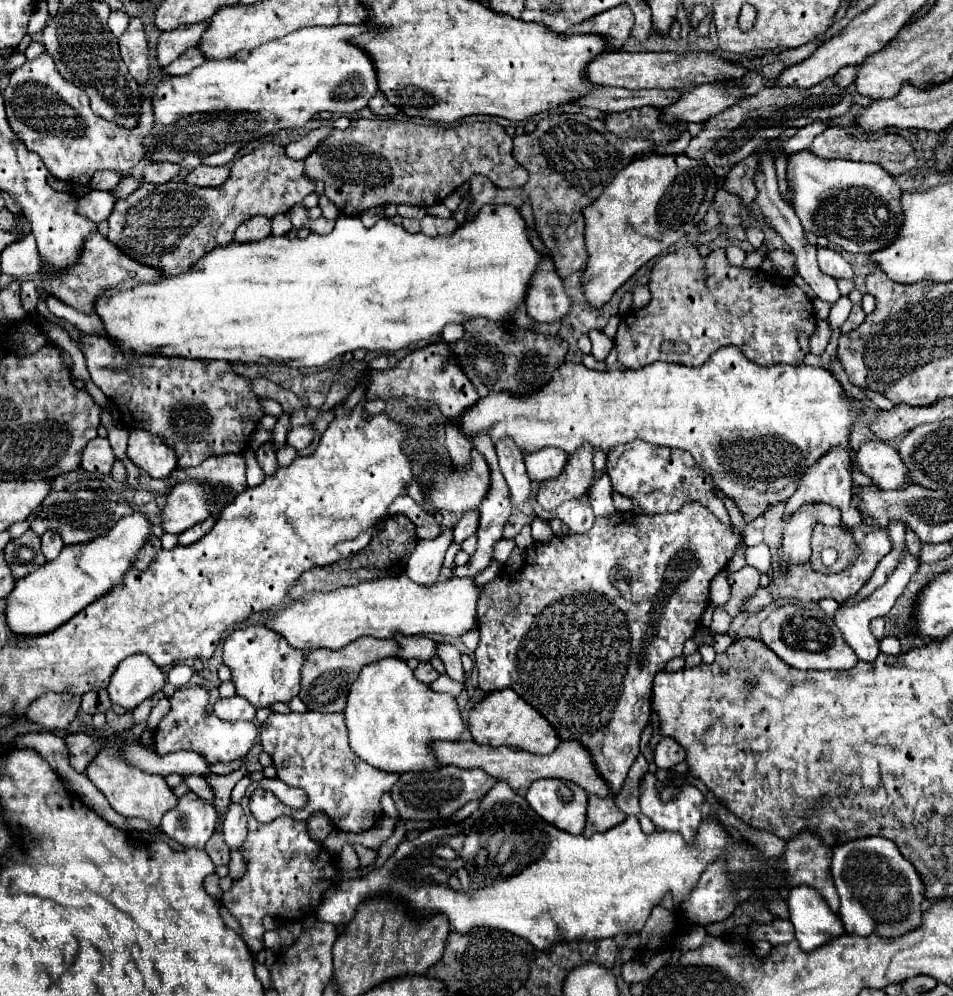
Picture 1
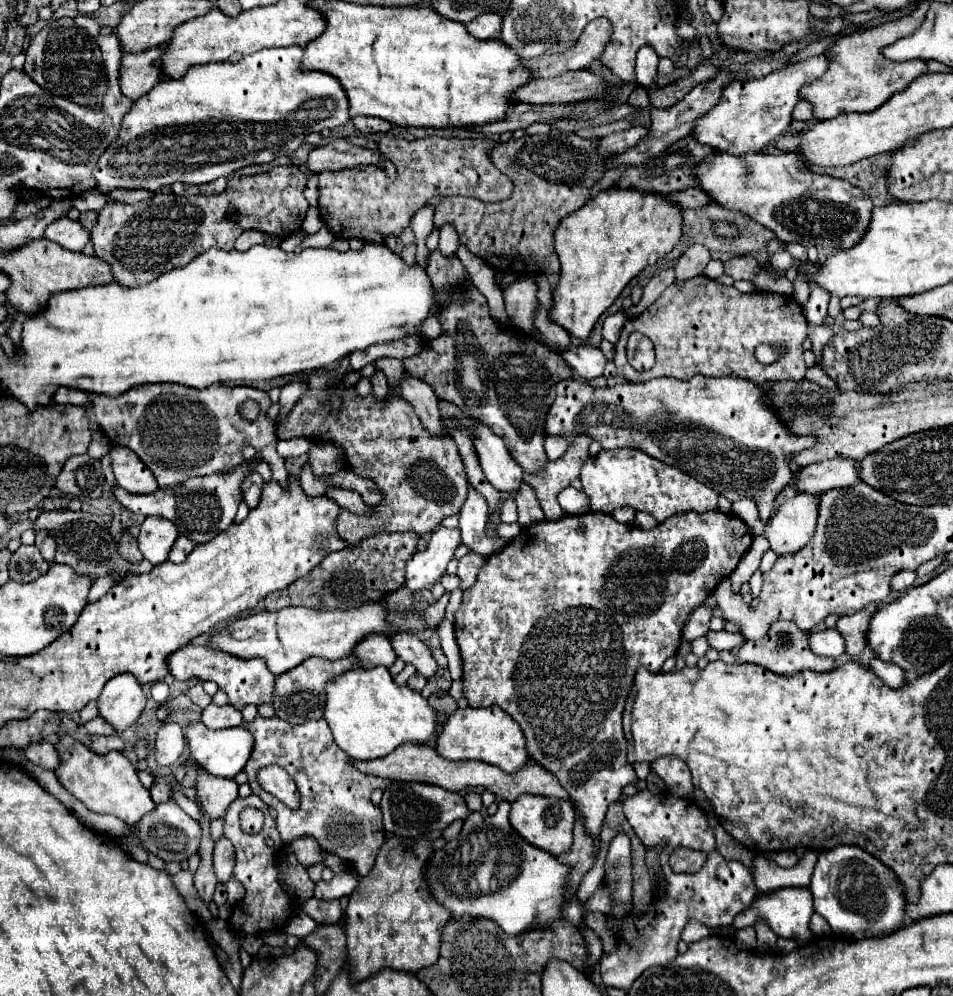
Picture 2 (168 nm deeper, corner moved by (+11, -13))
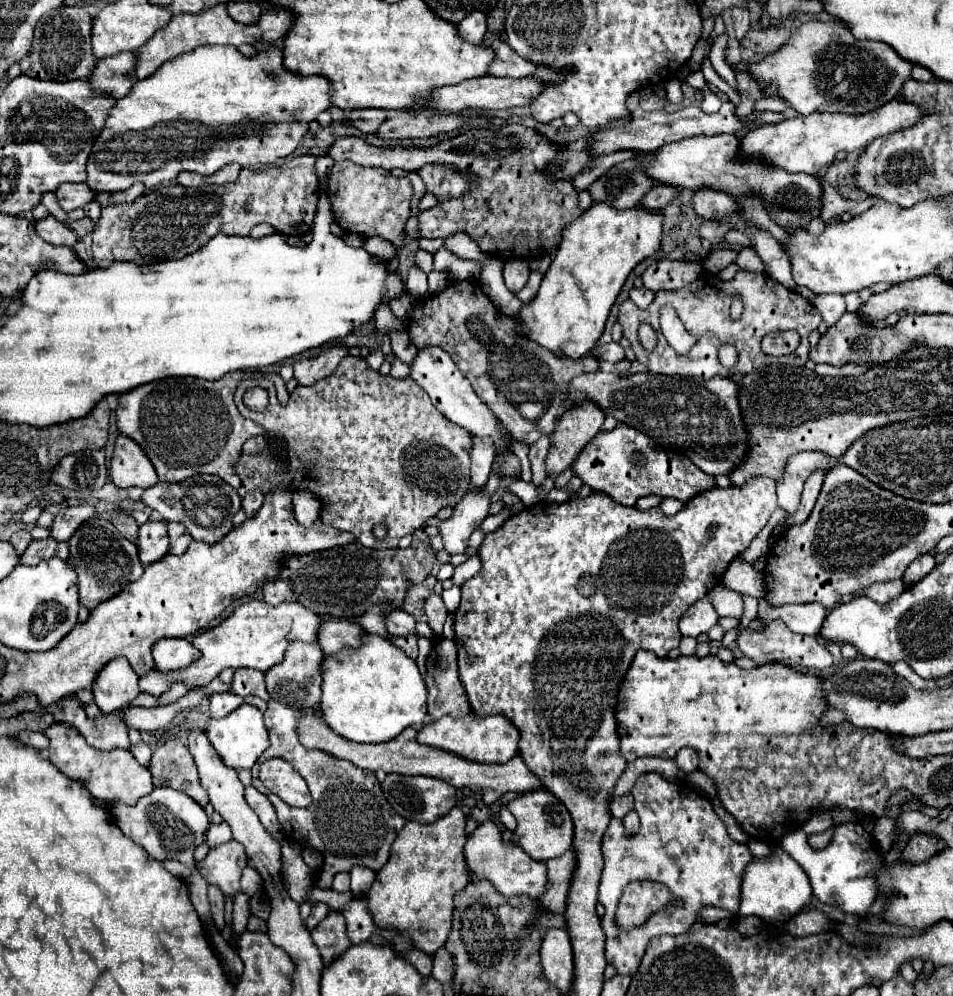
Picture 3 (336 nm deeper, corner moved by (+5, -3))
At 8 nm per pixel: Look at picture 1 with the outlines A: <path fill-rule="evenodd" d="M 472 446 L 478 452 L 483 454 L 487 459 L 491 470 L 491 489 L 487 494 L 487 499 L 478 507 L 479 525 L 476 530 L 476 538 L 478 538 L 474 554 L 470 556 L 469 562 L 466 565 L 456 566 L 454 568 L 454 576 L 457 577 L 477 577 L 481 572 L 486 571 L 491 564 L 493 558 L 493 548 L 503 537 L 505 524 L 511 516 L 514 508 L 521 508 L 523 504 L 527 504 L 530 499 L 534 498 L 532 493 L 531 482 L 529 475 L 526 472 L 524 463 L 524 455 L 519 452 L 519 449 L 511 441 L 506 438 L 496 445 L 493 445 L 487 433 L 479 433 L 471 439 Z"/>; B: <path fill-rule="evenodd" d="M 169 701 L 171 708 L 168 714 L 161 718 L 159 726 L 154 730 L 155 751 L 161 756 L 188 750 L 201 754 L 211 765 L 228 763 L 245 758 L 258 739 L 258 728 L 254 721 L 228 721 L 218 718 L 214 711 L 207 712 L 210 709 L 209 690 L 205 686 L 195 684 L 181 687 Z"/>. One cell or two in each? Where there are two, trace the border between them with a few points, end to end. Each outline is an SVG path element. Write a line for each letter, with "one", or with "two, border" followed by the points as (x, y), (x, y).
A: two, border (494, 445), (499, 470), (506, 483), (508, 500), (512, 507)
B: one

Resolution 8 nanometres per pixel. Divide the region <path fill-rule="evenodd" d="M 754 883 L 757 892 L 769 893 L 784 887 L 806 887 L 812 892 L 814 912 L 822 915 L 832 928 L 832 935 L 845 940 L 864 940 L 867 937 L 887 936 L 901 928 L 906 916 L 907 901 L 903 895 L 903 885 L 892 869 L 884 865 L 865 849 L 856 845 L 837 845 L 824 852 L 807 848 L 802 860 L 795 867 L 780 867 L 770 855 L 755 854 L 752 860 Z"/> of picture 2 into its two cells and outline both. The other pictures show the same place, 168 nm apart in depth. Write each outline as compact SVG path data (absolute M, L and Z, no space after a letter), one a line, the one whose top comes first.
M837 845L819 852L811 875L808 890L812 892L814 912L822 915L832 928L832 935L845 940L864 940L867 937L887 936L901 928L906 916L907 901L903 895L903 885L892 869L884 865L865 849L856 845Z
M807 848L802 860L795 867L780 867L770 855L755 854L752 860L754 883L757 892L769 893L784 887L808 887L819 852Z

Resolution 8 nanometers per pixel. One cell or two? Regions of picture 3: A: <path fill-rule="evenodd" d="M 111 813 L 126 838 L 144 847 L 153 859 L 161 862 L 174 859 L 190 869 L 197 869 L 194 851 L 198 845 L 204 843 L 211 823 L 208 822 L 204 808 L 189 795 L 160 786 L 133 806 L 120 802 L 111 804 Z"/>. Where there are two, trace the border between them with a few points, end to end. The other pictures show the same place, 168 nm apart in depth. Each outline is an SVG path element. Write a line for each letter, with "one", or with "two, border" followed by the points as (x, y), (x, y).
A: one

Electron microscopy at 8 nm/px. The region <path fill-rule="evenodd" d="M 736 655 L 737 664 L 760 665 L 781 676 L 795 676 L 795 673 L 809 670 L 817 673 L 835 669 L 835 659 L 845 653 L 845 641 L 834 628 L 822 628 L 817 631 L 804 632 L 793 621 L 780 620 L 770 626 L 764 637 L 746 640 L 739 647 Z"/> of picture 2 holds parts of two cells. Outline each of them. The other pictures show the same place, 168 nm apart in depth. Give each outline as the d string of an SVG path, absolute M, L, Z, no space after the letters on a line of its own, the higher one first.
M780 620L770 626L764 637L757 640L746 640L739 647L736 655L737 664L760 665L781 676L795 676L795 673L809 670L817 673L835 669L835 660L819 657L809 649L808 632L804 632L793 621Z
M822 628L808 632L809 649L819 657L838 659L845 653L845 641L834 628Z

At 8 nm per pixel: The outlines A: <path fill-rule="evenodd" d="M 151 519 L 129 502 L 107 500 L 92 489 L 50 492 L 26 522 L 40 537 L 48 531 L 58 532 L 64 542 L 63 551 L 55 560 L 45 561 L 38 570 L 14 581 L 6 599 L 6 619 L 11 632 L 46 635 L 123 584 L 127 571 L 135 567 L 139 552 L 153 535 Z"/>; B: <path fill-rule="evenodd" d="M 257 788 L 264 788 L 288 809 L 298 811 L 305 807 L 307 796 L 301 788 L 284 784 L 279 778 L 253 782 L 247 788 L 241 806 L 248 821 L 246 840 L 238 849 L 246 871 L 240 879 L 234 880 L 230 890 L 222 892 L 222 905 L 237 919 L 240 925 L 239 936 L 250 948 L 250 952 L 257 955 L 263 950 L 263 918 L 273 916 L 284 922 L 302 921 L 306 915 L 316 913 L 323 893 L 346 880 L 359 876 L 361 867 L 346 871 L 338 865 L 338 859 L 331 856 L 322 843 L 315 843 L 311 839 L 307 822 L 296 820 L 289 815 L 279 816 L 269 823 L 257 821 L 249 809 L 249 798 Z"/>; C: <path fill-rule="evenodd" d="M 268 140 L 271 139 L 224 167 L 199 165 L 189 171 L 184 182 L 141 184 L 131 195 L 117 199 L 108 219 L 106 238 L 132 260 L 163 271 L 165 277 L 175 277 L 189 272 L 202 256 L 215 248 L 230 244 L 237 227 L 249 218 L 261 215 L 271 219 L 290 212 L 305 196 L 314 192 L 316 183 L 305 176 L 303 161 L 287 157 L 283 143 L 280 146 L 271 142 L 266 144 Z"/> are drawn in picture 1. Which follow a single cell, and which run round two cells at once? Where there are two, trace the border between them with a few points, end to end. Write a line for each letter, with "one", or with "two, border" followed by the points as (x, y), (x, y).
A: two, border (136, 509), (121, 517), (105, 533), (87, 541), (64, 545)
B: one
C: two, border (230, 164), (227, 177), (219, 185), (198, 186), (184, 181)

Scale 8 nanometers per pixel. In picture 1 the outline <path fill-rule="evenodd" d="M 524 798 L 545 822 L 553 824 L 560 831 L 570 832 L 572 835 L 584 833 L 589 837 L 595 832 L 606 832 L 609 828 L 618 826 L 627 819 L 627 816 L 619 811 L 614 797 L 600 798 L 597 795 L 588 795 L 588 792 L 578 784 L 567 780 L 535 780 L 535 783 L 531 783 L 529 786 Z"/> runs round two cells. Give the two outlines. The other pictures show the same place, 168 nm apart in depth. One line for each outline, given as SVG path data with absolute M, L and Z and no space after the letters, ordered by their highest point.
M562 779L535 780L524 798L540 818L560 831L584 833L589 795L578 784Z
M589 795L584 835L589 837L595 832L606 832L626 819L627 816L615 804L614 797Z

